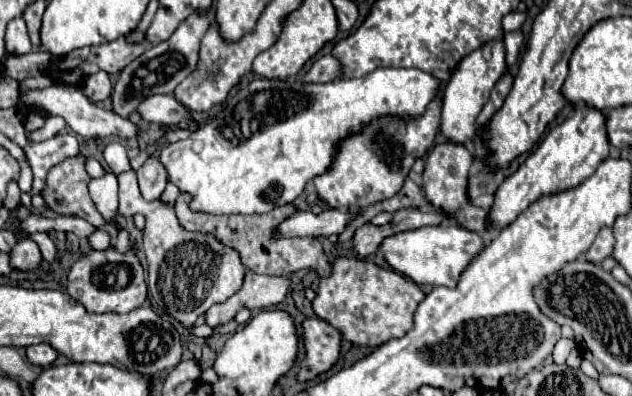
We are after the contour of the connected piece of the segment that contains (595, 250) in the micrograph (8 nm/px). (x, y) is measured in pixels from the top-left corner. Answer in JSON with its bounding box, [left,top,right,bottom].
[586,228,614,264]

